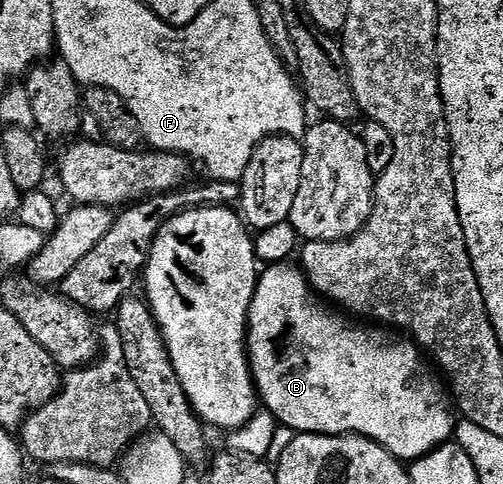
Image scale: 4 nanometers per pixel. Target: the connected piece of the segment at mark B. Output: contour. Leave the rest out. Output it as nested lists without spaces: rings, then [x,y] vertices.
[[[289,263],[270,264],[258,276],[257,290],[249,308],[249,327],[247,330],[249,368],[253,371],[253,383],[257,386],[257,391],[264,408],[272,412],[284,428],[293,430],[294,434],[326,433],[332,437],[340,437],[342,435],[370,437],[372,441],[379,442],[392,457],[397,458],[402,463],[412,463],[419,457],[426,457],[433,449],[446,444],[454,436],[455,417],[451,412],[451,405],[447,400],[447,393],[443,388],[442,382],[440,380],[437,382],[429,373],[425,373],[421,377],[420,371],[417,370],[418,350],[408,340],[405,340],[406,342],[396,341],[395,338],[388,337],[385,333],[368,333],[365,329],[356,329],[355,326],[348,325],[343,318],[336,317],[332,313],[332,311],[334,312],[332,308],[329,308],[329,310],[324,309],[321,305],[317,305],[318,298],[315,296],[313,290],[309,288],[308,281],[305,280],[304,276],[296,268],[293,270],[291,265]]]

